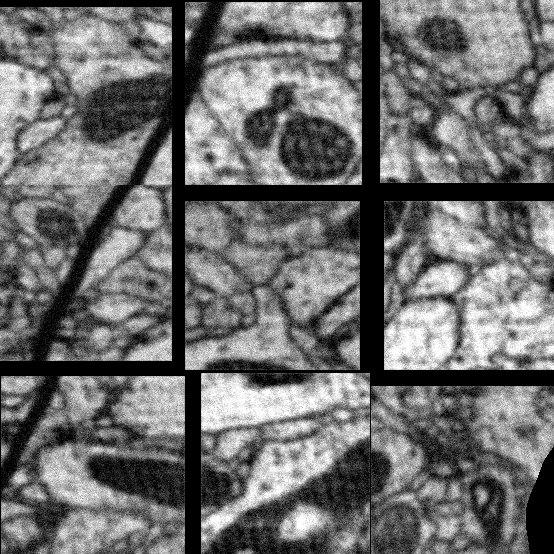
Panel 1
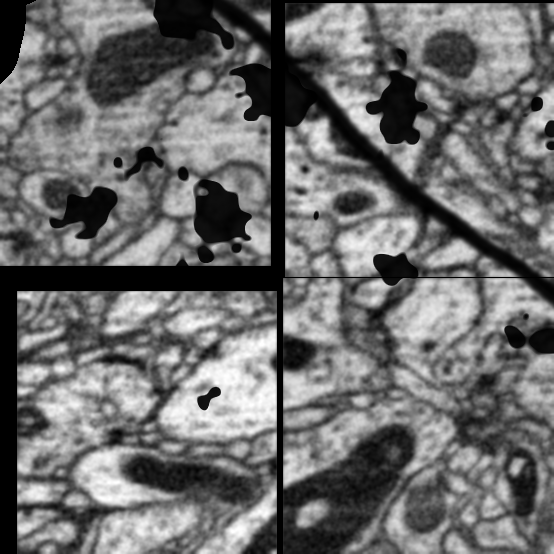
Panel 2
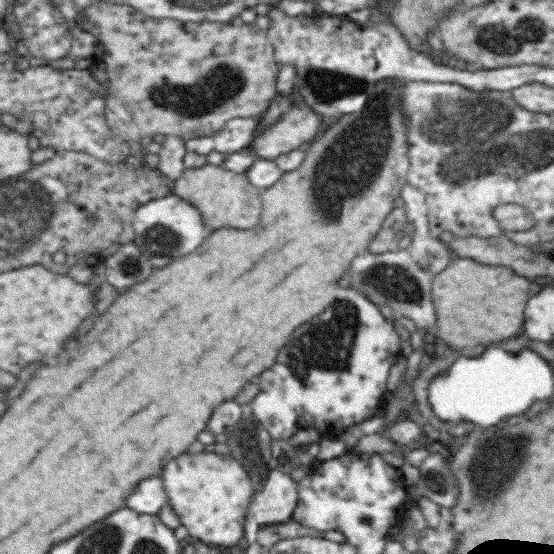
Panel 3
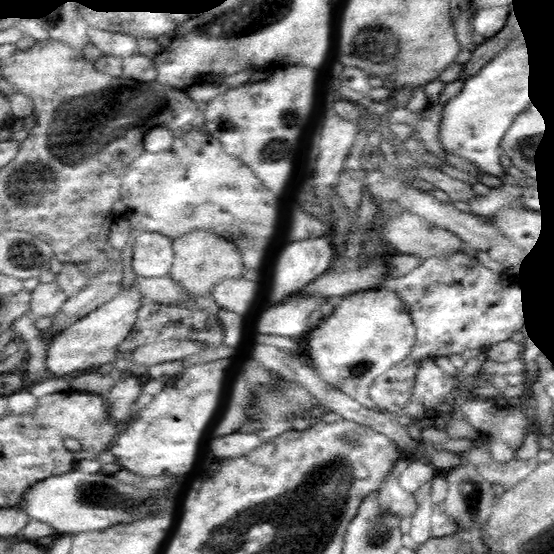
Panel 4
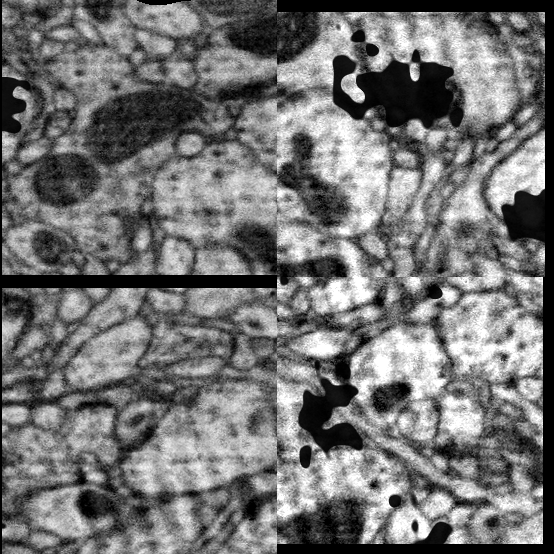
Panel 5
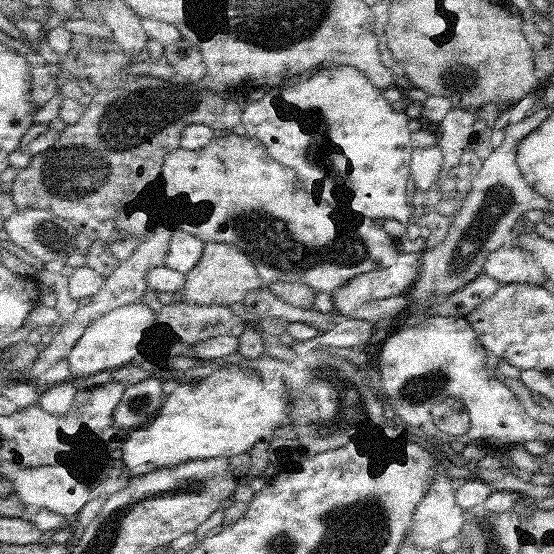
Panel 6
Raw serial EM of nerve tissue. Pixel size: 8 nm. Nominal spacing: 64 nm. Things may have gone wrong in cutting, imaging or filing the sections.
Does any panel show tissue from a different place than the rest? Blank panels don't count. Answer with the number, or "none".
3

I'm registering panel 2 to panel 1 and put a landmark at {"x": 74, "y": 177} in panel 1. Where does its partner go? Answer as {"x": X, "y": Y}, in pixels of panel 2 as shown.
{"x": 84, "y": 134}

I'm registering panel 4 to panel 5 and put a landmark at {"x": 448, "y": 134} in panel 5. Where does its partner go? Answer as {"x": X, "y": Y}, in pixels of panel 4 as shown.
{"x": 385, "y": 81}

